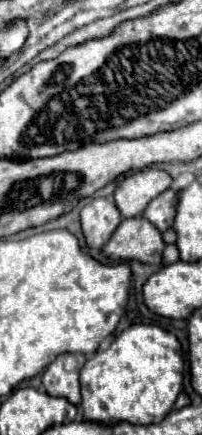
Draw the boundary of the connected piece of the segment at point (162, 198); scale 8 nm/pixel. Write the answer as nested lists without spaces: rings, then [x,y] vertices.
[[[168,188],[166,192],[162,192],[158,198],[154,198],[146,212],[142,214],[144,218],[148,218],[160,232],[164,232],[166,228],[170,228],[174,224],[174,216],[176,216],[176,188]]]

